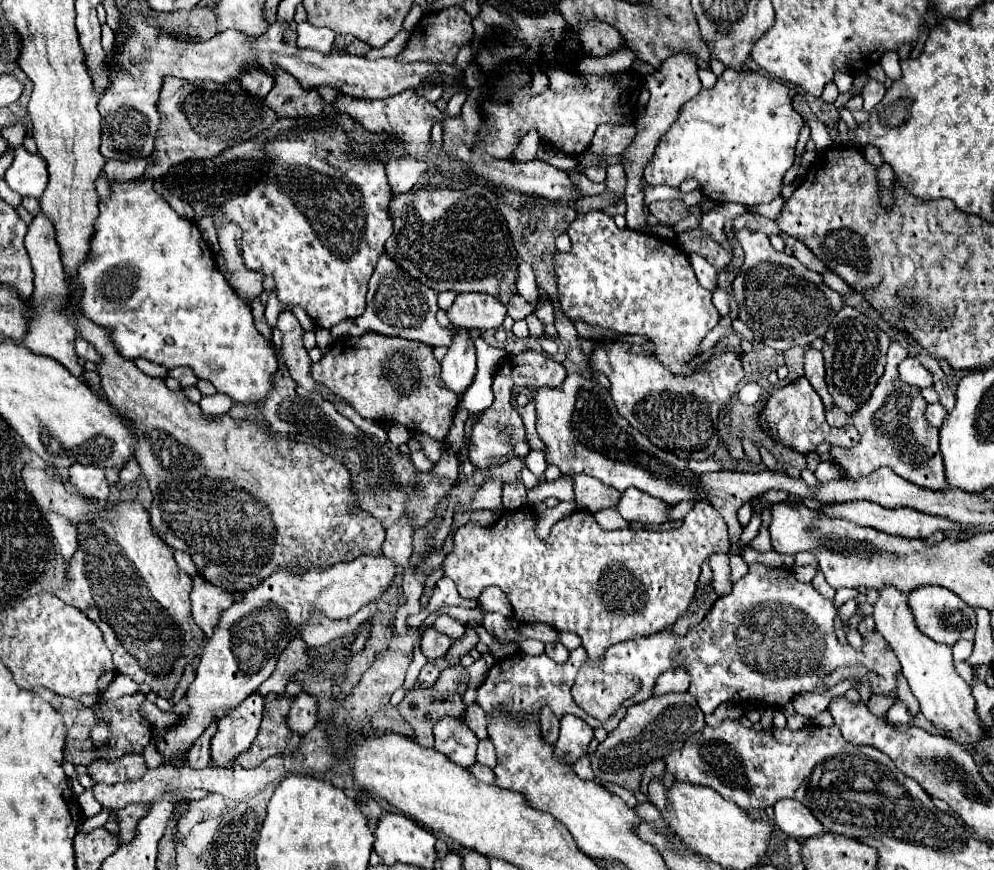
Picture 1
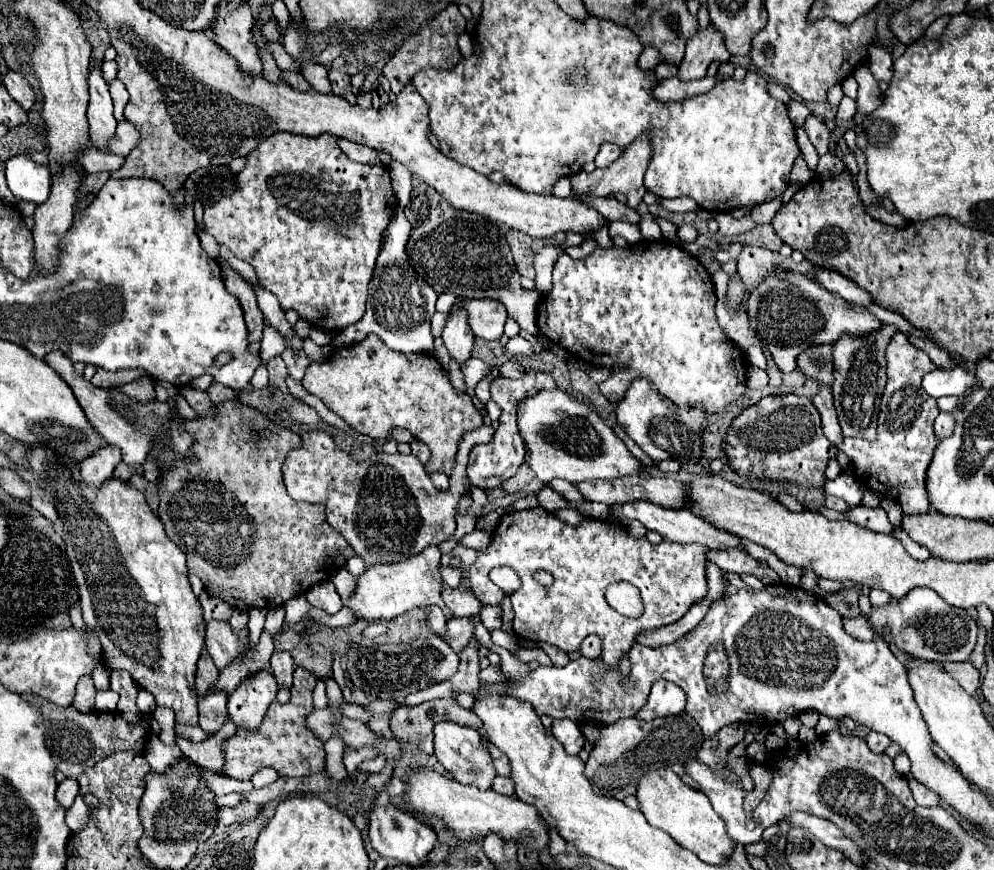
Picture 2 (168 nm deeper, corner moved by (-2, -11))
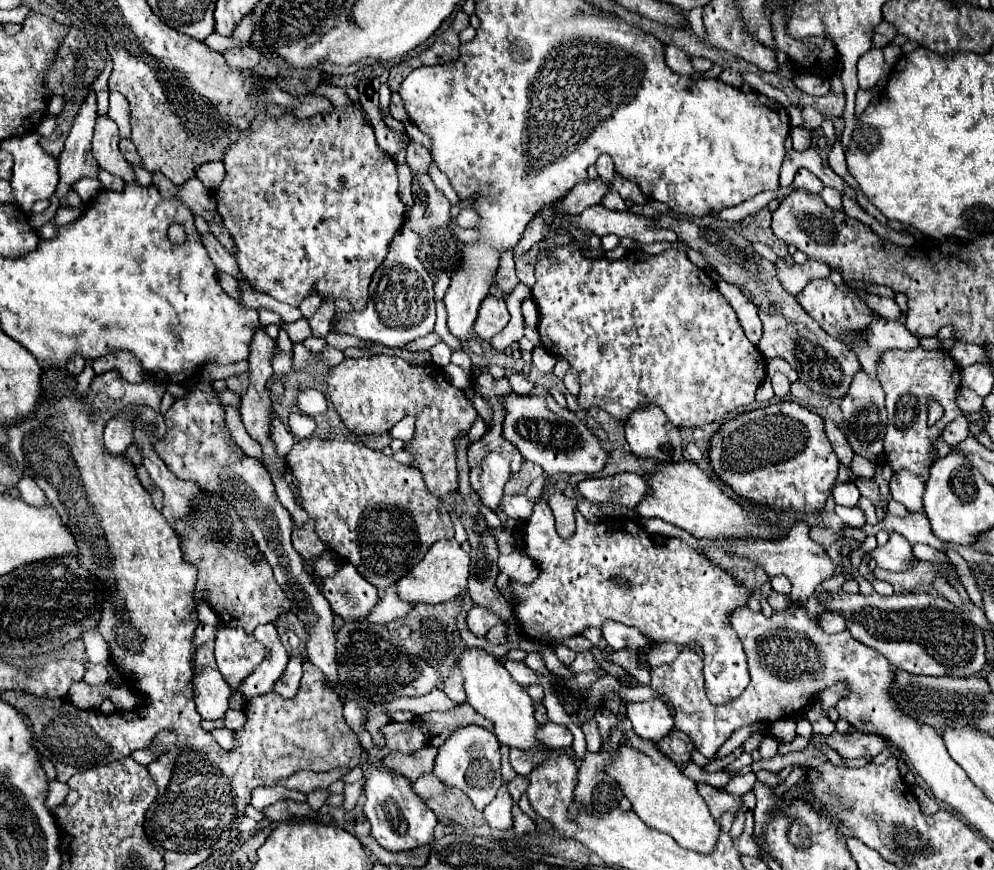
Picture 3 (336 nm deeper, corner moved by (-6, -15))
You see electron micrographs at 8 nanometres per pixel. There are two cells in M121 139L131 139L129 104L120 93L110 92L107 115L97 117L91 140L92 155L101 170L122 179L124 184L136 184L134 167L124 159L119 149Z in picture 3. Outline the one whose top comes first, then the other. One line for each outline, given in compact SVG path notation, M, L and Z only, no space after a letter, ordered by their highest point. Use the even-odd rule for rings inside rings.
M110 92L107 116L118 125L120 139L131 139L129 104L126 97L120 93Z
M107 115L97 117L94 134L91 140L92 155L101 170L109 175L122 179L124 184L136 184L134 167L124 159L119 149L119 128L116 122Z

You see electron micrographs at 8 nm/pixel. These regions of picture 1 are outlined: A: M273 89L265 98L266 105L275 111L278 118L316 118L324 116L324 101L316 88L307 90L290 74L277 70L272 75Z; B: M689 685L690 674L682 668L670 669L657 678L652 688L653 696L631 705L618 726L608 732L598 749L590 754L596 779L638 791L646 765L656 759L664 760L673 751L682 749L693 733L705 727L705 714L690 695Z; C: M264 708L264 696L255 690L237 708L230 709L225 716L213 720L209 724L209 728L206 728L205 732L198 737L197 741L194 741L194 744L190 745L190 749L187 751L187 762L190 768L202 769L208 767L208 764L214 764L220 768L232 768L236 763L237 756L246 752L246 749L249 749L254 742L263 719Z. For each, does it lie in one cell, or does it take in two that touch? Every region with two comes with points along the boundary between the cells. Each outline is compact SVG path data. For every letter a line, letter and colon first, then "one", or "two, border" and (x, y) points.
A: one
B: two, border (688, 692), (668, 692), (653, 696)
C: two, border (217, 720), (216, 730), (210, 740), (209, 747), (211, 763)

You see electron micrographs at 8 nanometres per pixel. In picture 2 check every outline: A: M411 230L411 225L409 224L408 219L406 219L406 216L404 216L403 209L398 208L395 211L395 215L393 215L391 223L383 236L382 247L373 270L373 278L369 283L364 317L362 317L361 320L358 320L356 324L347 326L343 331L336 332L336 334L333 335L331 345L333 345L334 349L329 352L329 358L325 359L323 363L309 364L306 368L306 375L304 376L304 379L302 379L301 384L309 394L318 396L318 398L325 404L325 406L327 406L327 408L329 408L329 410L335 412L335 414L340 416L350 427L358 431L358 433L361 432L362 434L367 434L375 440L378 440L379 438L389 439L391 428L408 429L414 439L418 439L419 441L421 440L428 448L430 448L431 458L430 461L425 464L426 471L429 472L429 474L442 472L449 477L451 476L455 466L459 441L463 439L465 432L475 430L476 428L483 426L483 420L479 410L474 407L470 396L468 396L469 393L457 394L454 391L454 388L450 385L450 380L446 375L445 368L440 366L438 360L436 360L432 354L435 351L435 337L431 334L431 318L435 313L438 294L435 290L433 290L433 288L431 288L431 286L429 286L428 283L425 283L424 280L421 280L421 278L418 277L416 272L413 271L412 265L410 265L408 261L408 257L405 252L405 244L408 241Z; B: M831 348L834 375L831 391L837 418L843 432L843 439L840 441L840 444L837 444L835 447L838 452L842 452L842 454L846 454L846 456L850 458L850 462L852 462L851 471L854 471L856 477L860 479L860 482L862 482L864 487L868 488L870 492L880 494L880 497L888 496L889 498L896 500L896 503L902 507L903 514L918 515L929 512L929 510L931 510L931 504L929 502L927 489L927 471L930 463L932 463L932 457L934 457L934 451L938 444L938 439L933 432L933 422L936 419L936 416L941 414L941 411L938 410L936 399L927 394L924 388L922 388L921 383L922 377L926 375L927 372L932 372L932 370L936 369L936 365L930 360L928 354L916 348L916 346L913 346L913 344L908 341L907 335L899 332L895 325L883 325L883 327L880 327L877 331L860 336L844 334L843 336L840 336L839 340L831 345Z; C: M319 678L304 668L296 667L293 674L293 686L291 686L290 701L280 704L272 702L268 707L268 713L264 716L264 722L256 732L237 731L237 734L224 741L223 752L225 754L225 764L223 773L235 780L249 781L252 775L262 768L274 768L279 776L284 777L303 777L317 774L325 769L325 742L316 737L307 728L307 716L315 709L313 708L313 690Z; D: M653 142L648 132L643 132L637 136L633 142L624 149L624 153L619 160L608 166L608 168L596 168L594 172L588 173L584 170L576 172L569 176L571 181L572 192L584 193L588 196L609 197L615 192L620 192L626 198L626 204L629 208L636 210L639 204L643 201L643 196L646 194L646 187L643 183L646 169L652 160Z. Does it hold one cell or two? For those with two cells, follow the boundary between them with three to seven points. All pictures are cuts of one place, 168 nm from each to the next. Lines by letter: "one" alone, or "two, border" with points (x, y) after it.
A: two, border (334, 348), (355, 343), (368, 333), (375, 333), (397, 351), (431, 354)
B: two, border (898, 331), (886, 346), (887, 379), (876, 416), (875, 438), (843, 437)
C: one
D: one

